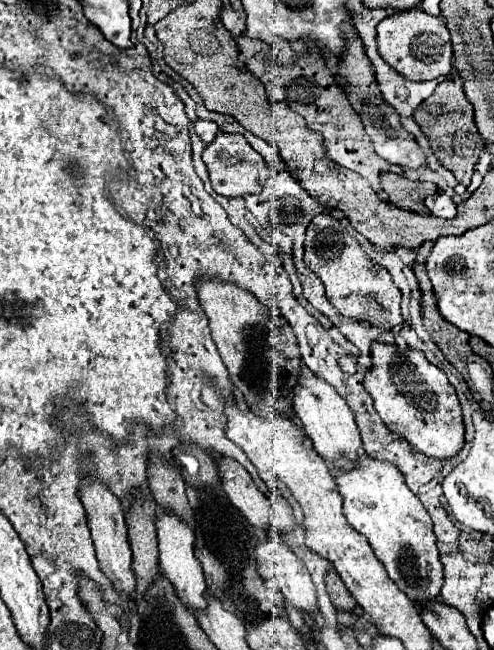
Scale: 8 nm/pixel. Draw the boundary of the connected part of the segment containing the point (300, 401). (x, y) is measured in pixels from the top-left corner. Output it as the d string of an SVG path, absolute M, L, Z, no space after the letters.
M304 370L306 376L300 376L298 388L294 390L294 410L298 418L302 420L304 432L308 438L314 442L314 450L324 458L324 462L330 468L340 468L340 470L352 470L360 462L360 434L358 426L354 422L354 414L348 408L348 404L340 398L338 392L332 390L332 386L310 372Z

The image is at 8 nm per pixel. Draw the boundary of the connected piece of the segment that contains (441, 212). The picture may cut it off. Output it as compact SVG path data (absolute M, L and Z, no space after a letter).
M432 194L424 200L424 204L428 206L430 214L440 216L440 218L454 218L456 216L456 204L452 202L452 198L448 194Z

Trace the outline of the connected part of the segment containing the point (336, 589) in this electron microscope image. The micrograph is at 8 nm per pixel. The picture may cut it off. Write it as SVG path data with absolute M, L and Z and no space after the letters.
M330 568L326 574L326 588L328 588L328 594L332 598L332 604L340 612L352 612L356 608L356 600L352 598L352 594L348 592L348 588L344 586L342 578L338 576L338 572L334 568Z

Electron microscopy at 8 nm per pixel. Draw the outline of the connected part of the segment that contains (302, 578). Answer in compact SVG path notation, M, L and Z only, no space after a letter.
M268 538L264 544L258 544L256 558L260 572L272 572L278 580L286 604L310 618L320 612L316 604L316 586L310 572L280 538Z

